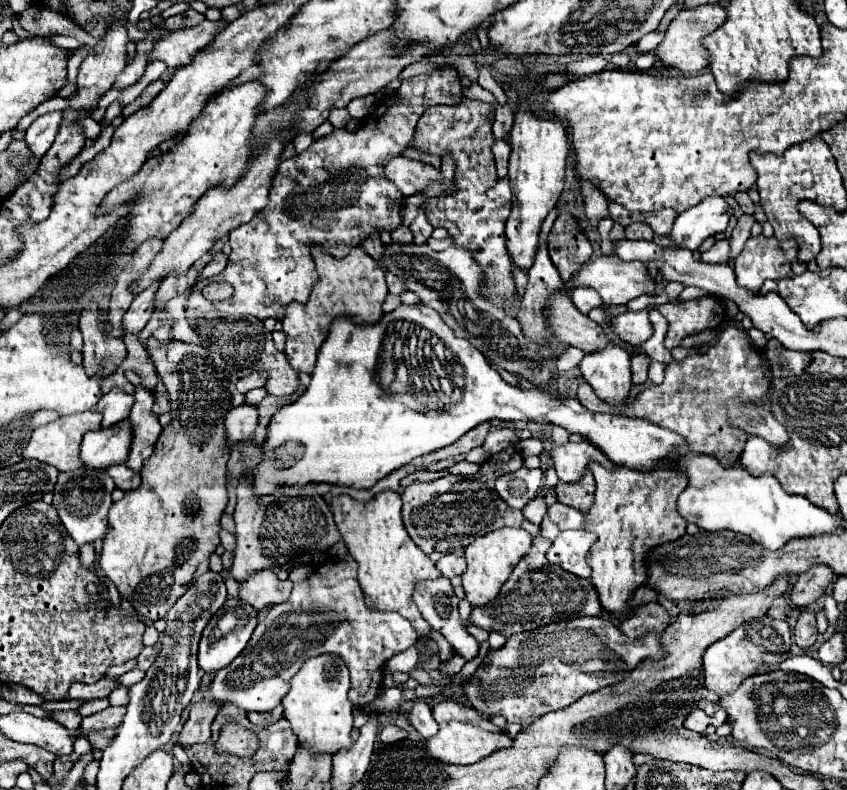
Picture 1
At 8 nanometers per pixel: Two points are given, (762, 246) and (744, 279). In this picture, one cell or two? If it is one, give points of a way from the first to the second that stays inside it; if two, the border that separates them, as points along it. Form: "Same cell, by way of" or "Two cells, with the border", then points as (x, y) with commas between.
Same cell, by way of (748, 276)

